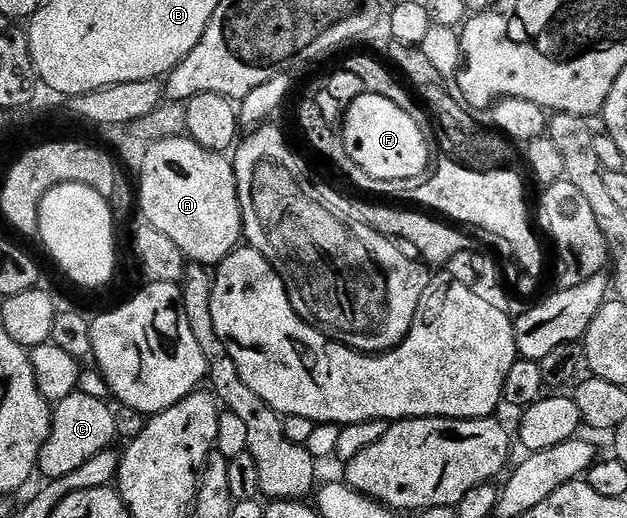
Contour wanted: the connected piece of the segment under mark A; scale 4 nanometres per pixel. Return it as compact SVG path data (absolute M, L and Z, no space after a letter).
M187 136L151 143L147 150L144 167L140 170L140 202L138 198L138 210L140 206L144 213L143 221L158 228L158 232L166 232L166 236L170 236L170 240L178 244L185 259L192 261L193 258L204 266L215 267L231 250L241 245L244 232L231 161L223 153L202 148Z

